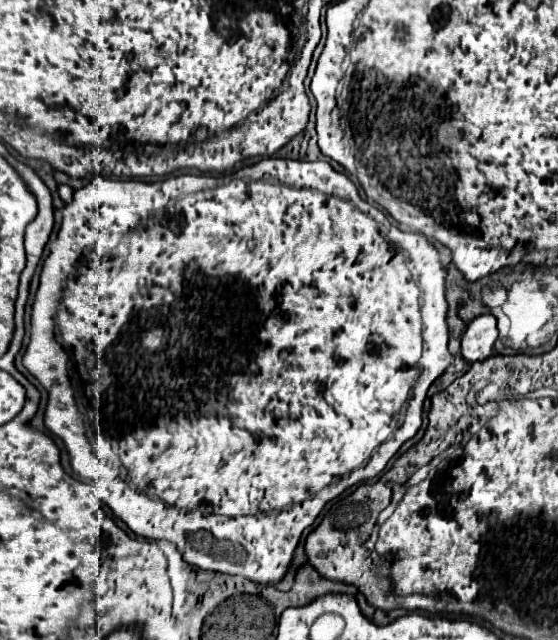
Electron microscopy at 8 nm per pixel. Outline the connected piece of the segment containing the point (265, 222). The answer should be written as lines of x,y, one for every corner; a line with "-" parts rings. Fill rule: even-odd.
266,157
266,159
262,159
262,161
260,161
260,163
256,163
256,165
252,165
252,167
246,167
246,169
240,169
240,171
236,171
236,173
234,173
234,175
232,175
232,177
230,177
230,179
226,179
226,183
222,183
222,187
216,187
216,185
218,185
218,183
220,183
220,181
222,181
222,179
224,179
224,177
213,177
213,176
209,176
209,174
206,174
206,173
201,173
201,174
183,174
183,175
178,175
178,176
175,176
175,177
174,177
174,176
169,176
169,177
167,177
167,179
166,179
166,178
165,178
165,179
164,179
164,180
159,180
159,181
154,181
154,183
148,183
148,181
139,181
139,179
126,179
126,181
122,181
122,179
111,179
111,178
104,178
104,177
100,177
100,175
96,175
96,177
94,177
94,179
92,179
92,181
90,181
90,183
88,183
88,185
86,185
86,187
82,187
82,189
78,189
78,191
76,191
76,193
74,193
74,199
72,199
72,203
68,203
68,205
66,205
66,207
64,207
64,211
62,211
62,217
64,217
64,219
62,219
62,227
60,227
60,231
58,231
58,237
56,237
56,241
54,241
54,245
52,245
52,249
50,249
50,255
48,255
48,257
46,257
46,261
44,261
44,269
42,269
42,277
40,277
40,287
38,287
38,291
36,291
36,301
34,301
34,307
32,307
32,329
30,329
30,333
32,333
32,337
30,337
30,343
28,343
28,347
26,347
26,353
24,353
24,359
22,359
22,363
24,363
24,367
26,367
26,369
28,369
28,371
30,371
30,373
32,373
32,375
34,375
34,377
36,377
36,379
38,379
38,381
40,381
40,383
42,383
42,385
44,385
44,389
46,389
46,391
48,391
48,405
46,405
46,413
44,413
44,425
46,425
46,427
48,427
48,429
50,429
50,431
52,431
52,433
54,433
54,435
58,435
58,437
60,437
60,439
62,439
62,441
64,441
64,445
66,445
66,449
68,449
68,453
70,453
70,463
72,463
72,469
74,469
74,473
78,473
78,475
80,475
80,477
82,477
82,479
86,479
86,481
88,481
88,483
92,483
92,485
94,485
94,487
96,487
96,489
98,489
98,493
96,493
96,495
98,495
98,497
100,497
100,499
102,499
102,501
104,501
104,503
106,503
106,505
108,505
108,507
110,507
110,509
112,509
112,513
114,513
114,515
116,515
116,517
120,517
120,519
122,519
122,521
124,521
124,523
126,523
126,525
128,525
128,527
130,527
130,529
132,529
132,531
134,531
134,533
136,533
136,535
142,535
142,537
148,537
148,539
166,539
166,541
170,541
170,543
176,543
176,547
178,547
178,551
180,551
180,553
182,553
182,557
184,557
184,561
186,561
186,563
190,563
190,565
196,565
196,567
200,567
200,569
210,569
210,571
218,571
218,573
226,573
226,575
242,575
242,577
246,577
246,579
250,579
250,581
254,581
254,583
276,583
276,581
280,581
280,579
282,579
282,577
284,577
284,573
286,573
286,569
288,569
288,565
290,565
290,561
292,561
292,555
294,555
294,549
296,549
296,545
298,545
298,539
300,539
300,535
302,535
302,531
304,531
304,529
306,529
306,527
308,527
308,525
312,525
312,521
314,521
314,519
316,519
316,515
318,515
318,513
320,513
320,511
322,511
322,507
324,507
324,505
326,505
326,503
328,503
328,501
330,501
330,499
334,499
334,497
338,497
338,495
340,495
340,493
342,493
342,491
344,491
344,489
348,489
348,487
352,487
352,485
356,485
356,483
358,483
358,481
362,481
362,479
368,479
368,477
374,477
374,475
376,475
376,473
380,473
380,471
382,471
382,469
384,469
384,467
386,467
386,463
388,463
388,461
390,461
390,460
391,460
391,459
392,459
392,458
393,458
393,457
394,457
394,456
395,456
395,455
396,455
396,454
397,454
397,453
398,453
398,450
399,450
399,448
400,448
400,447
401,447
401,446
402,446
402,445
403,445
403,444
404,444
404,441
406,441
406,439
410,439
410,437
412,437
412,435
414,435
414,433
416,433
416,431
418,431
418,427
421,427
421,424
422,424
422,412
423,412
423,404
424,404
424,400
425,400
425,398
426,398
426,394
427,394
427,391
428,391
428,387
430,387
430,383
432,383
432,381
434,381
434,379
436,379
436,377
438,377
438,375
440,375
440,373
442,373
442,371
444,371
444,369
446,369
446,367
448,367
448,363
450,363
450,351
448,351
448,325
446,325
446,309
448,309
448,305
446,305
446,299
444,299
444,277
446,277
446,271
444,271
444,267
442,267
442,265
440,265
440,257
438,257
438,251
436,251
436,249
434,249
434,247
432,247
432,245
430,245
430,243
428,243
428,241
426,241
426,239
424,239
424,237
422,237
422,235
416,235
416,233
406,233
406,231
400,231
400,229
398,229
398,227
394,227
394,225
390,225
390,221
388,221
388,219
386,219
386,215
384,215
384,213
382,213
382,211
378,211
378,209
374,209
374,207
372,207
372,205
370,205
370,203
366,203
366,201
362,201
362,199
358,199
358,189
356,189
356,185
354,185
354,183
352,183
352,181
350,181
350,179
348,179
348,177
346,177
346,175
342,175
342,173
338,173
338,171
334,171
334,169
332,169
332,167
330,167
330,165
328,165
328,163
324,163
324,161
320,161
320,163
304,163
304,161
292,161
292,159
282,159
282,157
-
100,231
108,231
108,235
110,235
110,237
114,237
114,239
124,239
124,237
126,237
126,235
128,235
128,233
130,233
130,235
128,235
128,239
126,239
126,243
118,243
118,247
116,247
116,251
90,251
90,257
88,257
88,267
86,267
86,271
84,271
84,273
80,273
80,275
78,275
78,277
74,277
74,279
68,279
68,283
66,283
66,291
64,291
64,279
66,279
66,275
70,275
70,273
72,273
72,269
74,269
74,267
70,267
70,235
72,235
72,239
74,239
74,263
76,263
76,261
78,261
78,259
80,259
80,257
82,257
82,255
84,255
84,253
86,253
86,251
88,251
88,249
90,249
90,247
92,247
92,245
94,245
94,241
96,241
96,233
100,233
-
412,277
414,277
414,279
416,279
416,281
418,281
418,287
420,287
420,307
418,307
418,287
416,287
416,283
414,283
414,279
412,279
-
56,309
58,309
58,317
56,317
56,321
58,321
58,331
62,331
62,339
64,339
64,343
66,343
66,345
68,345
68,347
72,347
72,351
74,351
74,361
76,361
76,369
78,369
78,373
80,373
80,379
82,379
82,387
84,387
84,395
86,395
86,397
88,397
88,401
92,401
92,405
94,405
94,407
96,407
96,413
100,413
100,425
106,425
106,431
108,431
108,429
110,429
110,431
116,431
116,433
118,433
118,435
120,435
120,437
122,437
122,447
120,447
120,451
118,451
118,455
120,455
120,461
122,461
122,473
124,473
124,475
120,475
120,471
108,471
108,469
110,469
110,465
108,465
108,463
106,463
106,461
104,461
104,459
98,459
98,457
96,457
96,453
94,453
94,449
92,449
92,443
90,443
90,439
88,439
88,437
86,437
86,429
84,429
84,423
82,423
82,415
80,415
80,413
78,413
78,409
76,409
76,401
74,401
74,391
72,391
72,385
70,385
70,379
68,379
68,367
66,367
66,363
68,363
68,355
66,355
66,351
64,351
64,347
62,347
62,345
60,345
60,343
58,343
58,341
56,341
56,323
54,323
54,315
56,315
-
156,327
162,327
162,329
164,329
164,333
168,333
168,337
170,337
170,339
168,339
168,343
166,343
166,347
160,347
160,349
154,349
154,333
152,333
152,335
150,335
150,339
148,339
148,331
154,331
154,329
156,329
-
92,345
94,345
94,351
96,351
96,367
92,367
-
404,401
406,401
406,415
402,415
402,423
400,423
400,425
399,425
399,427
398,427
398,429
397,429
397,430
396,430
396,425
398,425
398,415
400,415
400,411
402,411
402,405
404,405
-
166,415
174,415
174,417
176,417
176,423
168,423
168,421
166,421
-
288,505
292,505
292,506
291,506
291,507
290,507
290,508
289,508
289,509
287,509
287,510
285,510
285,511
282,511
282,512
281,512
281,513
268,513
268,511
272,511
272,509
276,509
276,511
280,511
280,509
282,509
282,507
288,507

